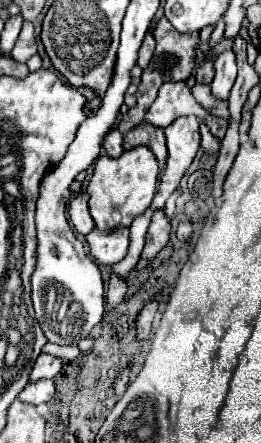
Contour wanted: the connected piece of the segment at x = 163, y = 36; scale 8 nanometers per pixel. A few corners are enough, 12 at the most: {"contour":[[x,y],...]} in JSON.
{"contour":[[163,16],[153,32],[157,48],[143,70],[135,106],[119,132],[143,122],[165,82],[195,70],[199,32],[179,34]]}

